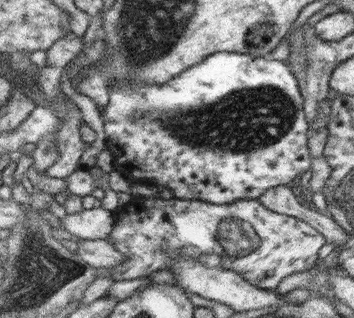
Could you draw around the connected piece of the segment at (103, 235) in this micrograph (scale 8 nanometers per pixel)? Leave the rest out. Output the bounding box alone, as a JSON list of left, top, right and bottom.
[59,206,115,240]

